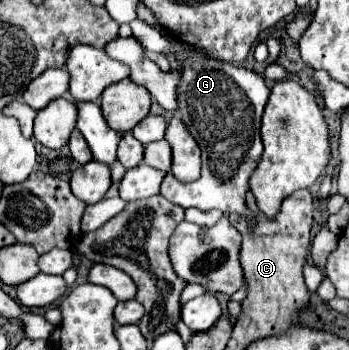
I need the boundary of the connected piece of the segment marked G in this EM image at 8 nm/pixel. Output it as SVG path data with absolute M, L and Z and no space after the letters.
M181 42L175 44L181 46L179 56L183 58L181 80L177 86L177 114L181 122L185 122L189 134L197 140L197 144L201 144L203 170L201 178L191 184L165 178L161 194L183 208L217 208L221 212L245 214L251 220L251 212L245 206L245 192L249 190L249 176L263 152L259 126L269 98L269 88L255 70L215 60Z

